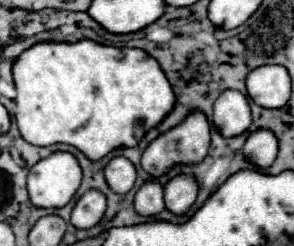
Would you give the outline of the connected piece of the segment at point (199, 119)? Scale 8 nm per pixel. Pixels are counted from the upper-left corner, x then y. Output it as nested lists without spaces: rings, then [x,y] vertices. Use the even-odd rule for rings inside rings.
[[[192,111],[188,117],[172,127],[172,131],[166,131],[164,135],[158,135],[142,153],[142,169],[150,173],[152,177],[160,177],[176,163],[200,163],[210,147],[210,123],[202,111]]]

